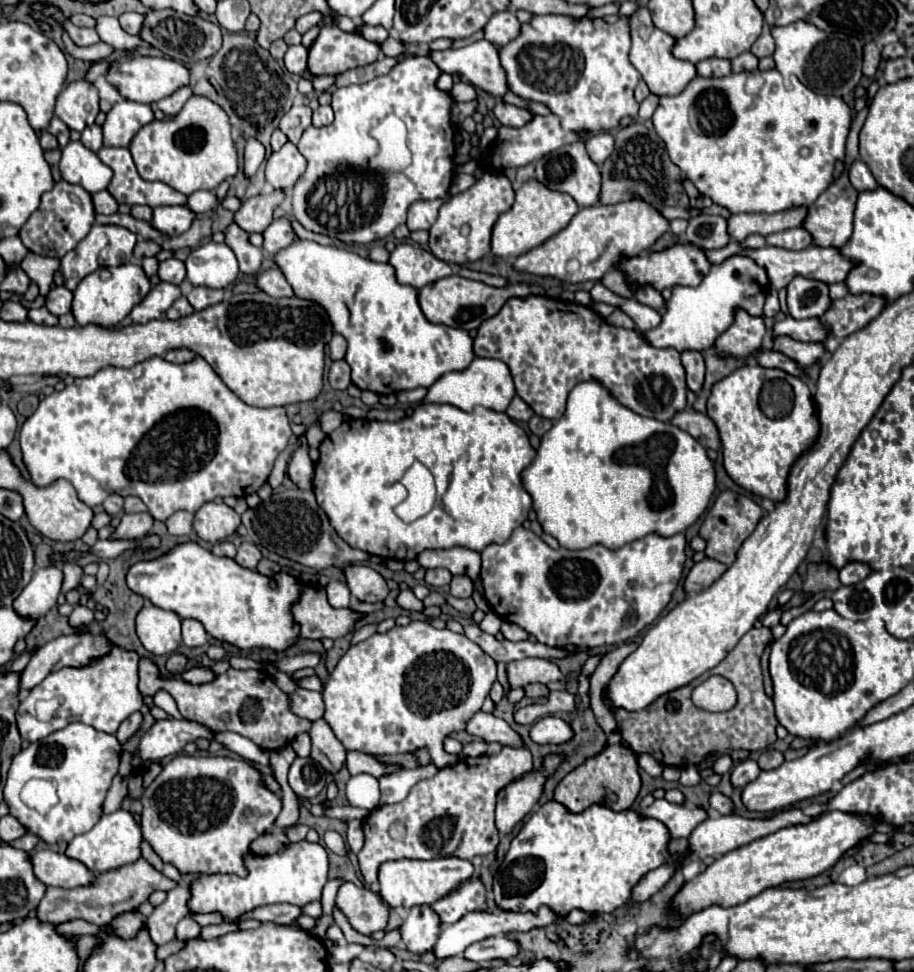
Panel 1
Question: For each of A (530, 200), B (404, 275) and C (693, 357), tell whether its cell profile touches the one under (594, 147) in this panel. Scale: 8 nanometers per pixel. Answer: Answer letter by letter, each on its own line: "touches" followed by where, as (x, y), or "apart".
A: apart
B: apart
C: apart

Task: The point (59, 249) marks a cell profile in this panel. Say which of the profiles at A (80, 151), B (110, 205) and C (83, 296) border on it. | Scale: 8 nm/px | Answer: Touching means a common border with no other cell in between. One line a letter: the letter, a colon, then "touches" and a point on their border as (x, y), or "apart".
A: touches (77, 184)
B: touches (93, 204)
C: apart

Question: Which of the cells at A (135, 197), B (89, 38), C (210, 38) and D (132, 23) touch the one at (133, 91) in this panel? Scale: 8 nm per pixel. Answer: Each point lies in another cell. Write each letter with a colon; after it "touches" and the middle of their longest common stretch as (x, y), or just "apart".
A: apart
B: apart
C: touches (175, 60)
D: apart

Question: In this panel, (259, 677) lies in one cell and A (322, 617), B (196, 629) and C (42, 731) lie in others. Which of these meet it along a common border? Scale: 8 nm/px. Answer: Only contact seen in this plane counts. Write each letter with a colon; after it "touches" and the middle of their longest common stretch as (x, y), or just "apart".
A: apart
B: apart
C: touches (138, 678)

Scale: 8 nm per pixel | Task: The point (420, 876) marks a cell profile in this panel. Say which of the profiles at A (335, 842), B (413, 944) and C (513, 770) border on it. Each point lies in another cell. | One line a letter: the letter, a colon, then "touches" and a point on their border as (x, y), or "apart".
A: apart
B: touches (421, 904)
C: touches (417, 859)

